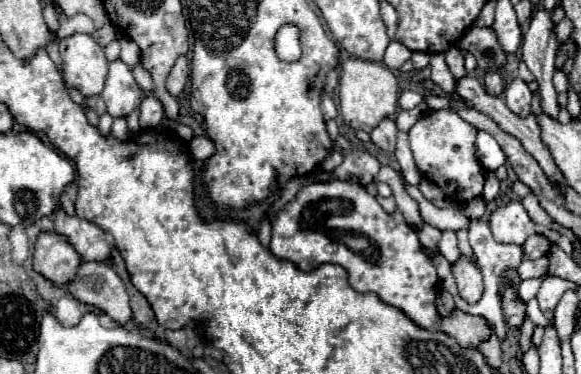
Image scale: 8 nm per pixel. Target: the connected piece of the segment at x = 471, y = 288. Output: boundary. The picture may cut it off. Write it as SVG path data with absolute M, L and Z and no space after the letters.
M463 256L451 268L453 268L453 274L457 278L459 296L463 300L467 300L469 304L475 304L481 298L481 294L483 294L483 280L481 280L479 268L475 264L471 264Z

